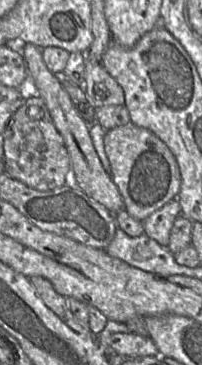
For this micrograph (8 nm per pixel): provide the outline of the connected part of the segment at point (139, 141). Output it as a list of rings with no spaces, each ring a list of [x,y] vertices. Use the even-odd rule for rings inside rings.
[[[129,122],[107,131],[104,145],[111,167],[110,176],[131,217],[144,221],[177,197],[181,185],[177,161],[168,146],[153,132]]]

